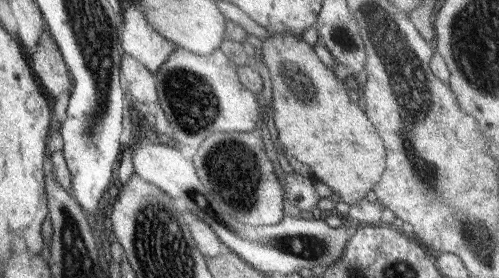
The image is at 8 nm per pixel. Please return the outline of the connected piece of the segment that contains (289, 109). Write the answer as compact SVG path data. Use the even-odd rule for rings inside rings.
M288 33L272 34L270 38L265 38L263 40L262 50L264 62L267 64L267 67L270 68L273 81L273 105L275 107L274 123L278 132L278 141L283 145L283 148L287 151L288 155L291 155L294 159L298 159L302 165L308 165L308 167L310 167L310 171L312 171L315 181L322 181L322 183L328 185L334 193L339 195L341 201L344 201L344 203L348 203L348 205L351 206L357 201L364 199L366 193L374 187L375 183L380 181L382 172L386 167L386 150L384 142L375 130L373 123L368 119L366 112L362 111L358 106L358 103L348 96L348 91L344 87L343 81L339 81L334 73L318 59L318 56L314 53L313 46L308 45L308 43L300 37Z

